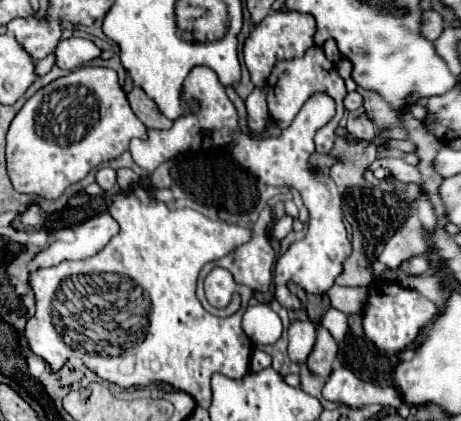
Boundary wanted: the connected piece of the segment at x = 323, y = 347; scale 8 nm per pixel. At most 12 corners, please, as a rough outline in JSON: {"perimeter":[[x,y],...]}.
{"perimeter":[[318,328],[306,366],[322,378],[332,372],[338,354],[334,338]]}

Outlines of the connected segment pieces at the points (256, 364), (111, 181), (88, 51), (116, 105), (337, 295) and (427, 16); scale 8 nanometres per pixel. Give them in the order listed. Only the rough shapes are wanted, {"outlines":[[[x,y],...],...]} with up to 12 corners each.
{"outlines":[[[254,350],[250,370],[260,372],[270,366],[264,350]],[[112,168],[96,172],[96,184],[106,192],[116,186]],[[86,38],[58,42],[58,68],[74,70],[100,56],[100,48]],[[112,68],[40,88],[8,130],[18,192],[58,198],[144,138]],[[334,284],[328,296],[336,310],[360,310],[366,288]],[[436,10],[422,16],[422,32],[436,40],[444,30],[442,16]]]}

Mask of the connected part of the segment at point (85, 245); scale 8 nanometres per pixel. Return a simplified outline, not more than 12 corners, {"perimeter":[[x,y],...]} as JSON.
{"perimeter":[[108,214],[74,228],[72,242],[52,242],[32,268],[84,260],[100,252],[118,224]]}

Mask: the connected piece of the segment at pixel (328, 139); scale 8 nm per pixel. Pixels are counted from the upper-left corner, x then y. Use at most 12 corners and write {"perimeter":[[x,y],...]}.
{"perimeter":[[322,48],[278,60],[266,82],[268,112],[288,128],[306,100],[328,94],[336,116],[316,130],[330,154],[346,86]]}

